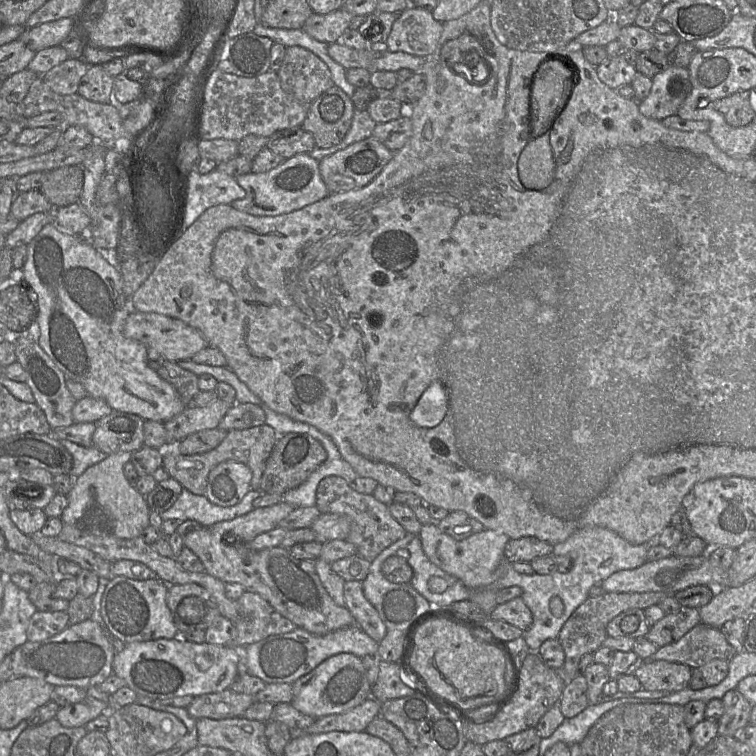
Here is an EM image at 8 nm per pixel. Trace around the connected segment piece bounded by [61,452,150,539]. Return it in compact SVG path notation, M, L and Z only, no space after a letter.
M119 452L107 455L104 460L90 466L77 477L75 486L67 495L68 506L61 514L64 524L76 524L86 513L94 513L104 515L111 522L111 531L119 538L132 539L141 535L142 531L150 525L150 509L145 498L130 485L124 475L124 466L131 461L131 454L131 452Z

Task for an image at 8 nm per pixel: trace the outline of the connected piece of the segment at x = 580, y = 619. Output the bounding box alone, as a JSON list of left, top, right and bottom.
[558,592,673,684]

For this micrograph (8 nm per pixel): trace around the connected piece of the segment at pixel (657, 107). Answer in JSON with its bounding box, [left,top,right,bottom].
[637,66,692,120]

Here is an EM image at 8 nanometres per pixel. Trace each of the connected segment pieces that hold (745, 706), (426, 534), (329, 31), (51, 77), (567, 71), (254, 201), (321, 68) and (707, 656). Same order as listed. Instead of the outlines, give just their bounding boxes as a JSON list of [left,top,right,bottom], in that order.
[[718,689,752,736],[419,523,510,616],[302,9,353,44],[41,58,89,94],[531,61,579,138],[230,153,329,216],[277,46,334,105],[649,622,735,669]]

